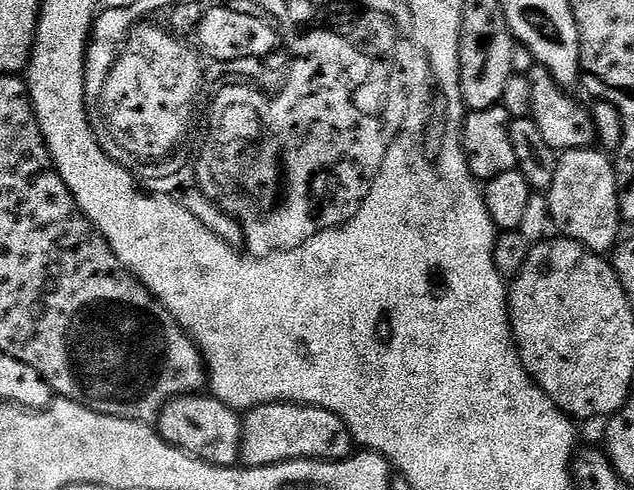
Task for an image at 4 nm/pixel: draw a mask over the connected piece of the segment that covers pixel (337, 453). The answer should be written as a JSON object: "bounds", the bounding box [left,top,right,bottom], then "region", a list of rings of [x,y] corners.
{"bounds":[241,403,354,467],"region":[[[268,403],[244,412],[241,458],[246,467],[286,463],[292,459],[348,459],[354,454],[353,434],[335,413],[300,403]]]}

